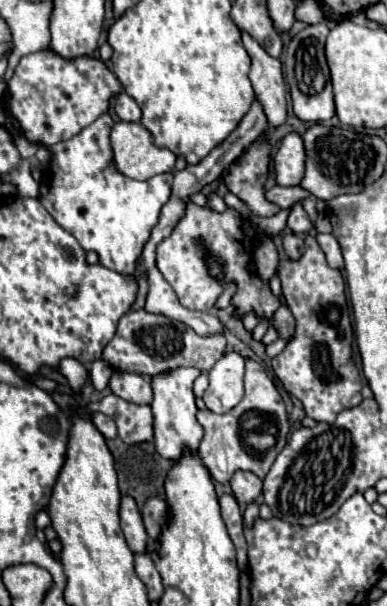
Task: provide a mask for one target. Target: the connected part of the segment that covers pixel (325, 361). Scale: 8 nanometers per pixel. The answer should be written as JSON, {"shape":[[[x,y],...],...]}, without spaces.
{"shape":[[[309,234],[301,260],[279,262],[279,278],[297,328],[287,348],[273,358],[273,370],[285,390],[301,400],[309,418],[331,424],[339,412],[353,408],[363,400],[361,376],[351,360],[353,328],[349,322],[343,276],[339,270],[327,266],[323,250],[315,236]]]}

